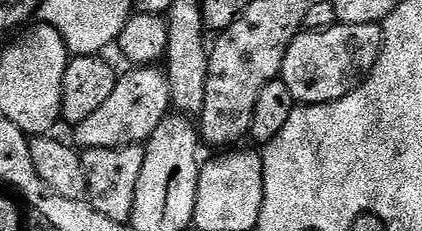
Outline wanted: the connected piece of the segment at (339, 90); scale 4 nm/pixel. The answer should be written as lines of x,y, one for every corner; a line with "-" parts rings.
336,22
329,28
313,31
302,30
287,46
287,54
283,58
280,80
291,90
294,101
302,104
330,104
341,100
353,91
368,76
377,56
381,53
381,24
343,24

